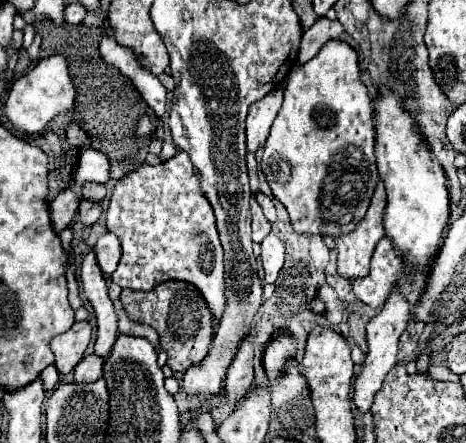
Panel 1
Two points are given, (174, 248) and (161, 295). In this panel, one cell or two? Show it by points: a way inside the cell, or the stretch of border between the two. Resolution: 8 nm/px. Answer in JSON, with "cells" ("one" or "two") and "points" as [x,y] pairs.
{"cells":"two","points":[[123,289],[150,291],[162,282],[187,282],[200,291],[200,294],[204,297],[204,302],[206,302],[209,311],[212,313],[212,317]]}

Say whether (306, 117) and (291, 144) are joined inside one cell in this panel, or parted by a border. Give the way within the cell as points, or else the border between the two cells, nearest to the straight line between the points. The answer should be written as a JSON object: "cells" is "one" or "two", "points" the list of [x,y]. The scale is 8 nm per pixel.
{"cells":"one","points":[[299,131]]}

